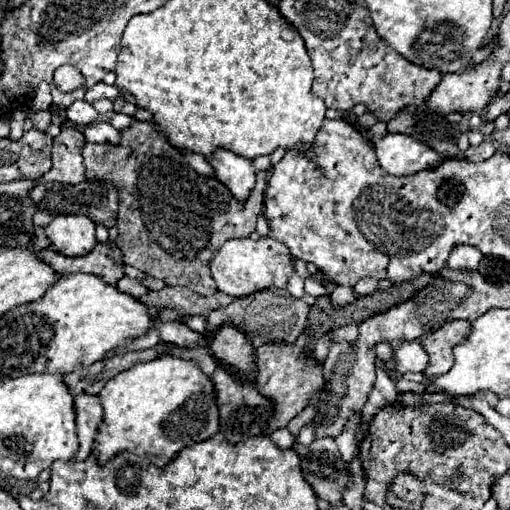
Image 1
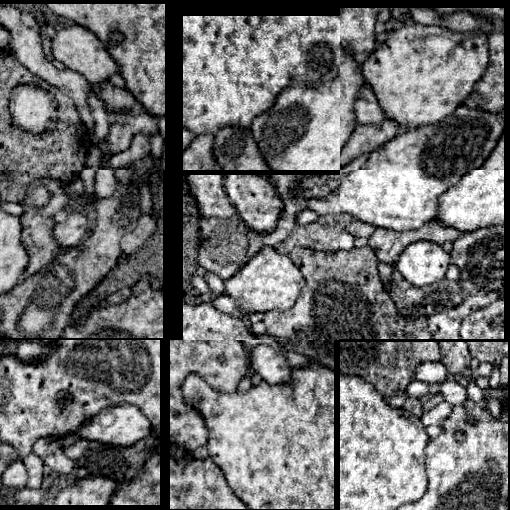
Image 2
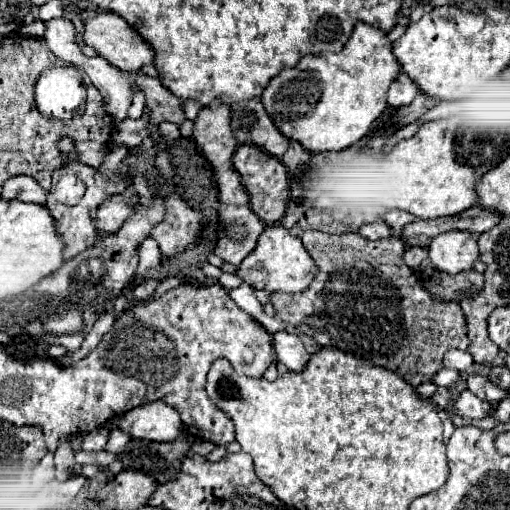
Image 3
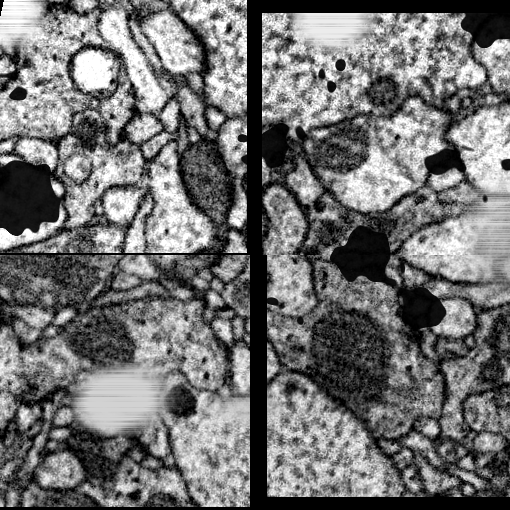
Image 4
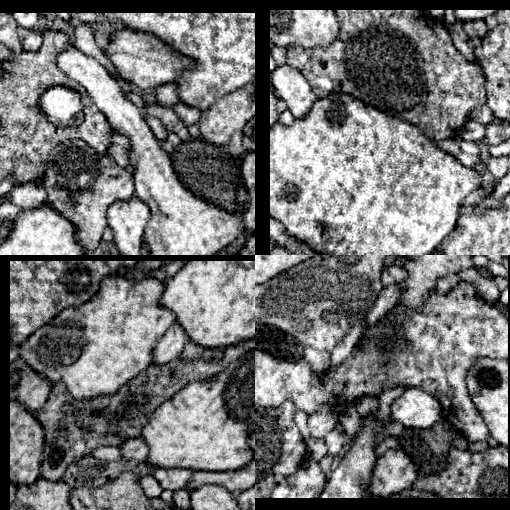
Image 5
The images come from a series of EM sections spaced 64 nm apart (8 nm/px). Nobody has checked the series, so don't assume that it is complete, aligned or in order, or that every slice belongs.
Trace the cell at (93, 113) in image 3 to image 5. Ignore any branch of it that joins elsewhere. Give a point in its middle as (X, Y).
(23, 138)

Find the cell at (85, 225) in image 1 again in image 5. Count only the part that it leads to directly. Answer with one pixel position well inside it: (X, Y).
(214, 506)

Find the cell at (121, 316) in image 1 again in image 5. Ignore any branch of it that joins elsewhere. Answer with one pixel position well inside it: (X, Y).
(208, 426)

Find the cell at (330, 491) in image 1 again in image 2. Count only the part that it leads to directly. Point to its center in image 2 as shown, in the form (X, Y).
(128, 117)

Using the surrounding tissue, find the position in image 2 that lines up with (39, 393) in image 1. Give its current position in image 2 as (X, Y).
(411, 112)

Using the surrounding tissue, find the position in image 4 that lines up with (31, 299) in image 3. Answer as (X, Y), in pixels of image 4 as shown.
(12, 260)

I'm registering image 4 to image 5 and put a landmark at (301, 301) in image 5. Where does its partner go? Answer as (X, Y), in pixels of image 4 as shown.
(25, 279)

